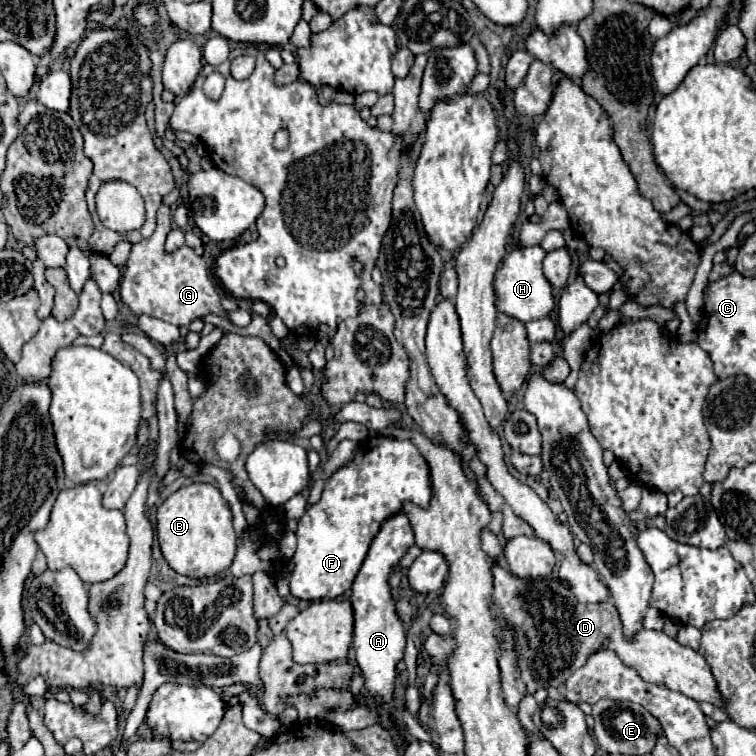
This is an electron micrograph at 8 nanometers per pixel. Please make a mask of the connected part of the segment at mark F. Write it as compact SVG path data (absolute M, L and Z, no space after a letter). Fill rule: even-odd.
M380 434L362 440L354 458L328 478L320 502L310 506L298 520L298 548L292 556L294 574L290 580L290 594L300 600L340 598L352 586L384 520L402 514L404 502L428 508L430 498L430 466L412 440Z

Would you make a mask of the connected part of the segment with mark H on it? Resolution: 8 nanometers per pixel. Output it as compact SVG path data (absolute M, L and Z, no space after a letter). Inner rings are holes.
M520 246L508 252L496 270L494 276L494 292L496 292L496 308L498 312L504 312L520 322L532 322L538 318L544 318L554 308L554 288L546 280L542 272L542 260L544 250L540 246Z

